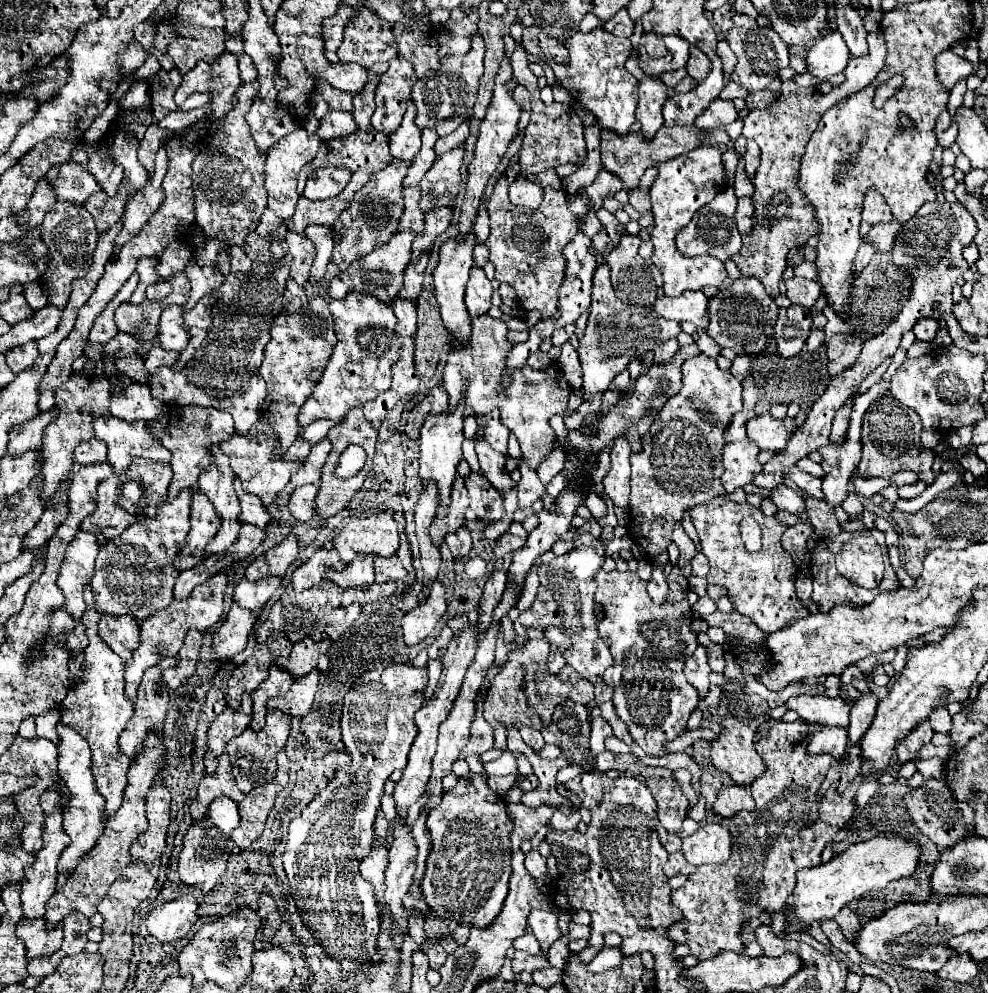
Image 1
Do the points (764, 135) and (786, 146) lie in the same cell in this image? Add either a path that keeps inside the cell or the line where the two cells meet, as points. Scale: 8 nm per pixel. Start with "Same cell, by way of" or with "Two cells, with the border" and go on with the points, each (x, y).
Same cell, by way of (778, 144)

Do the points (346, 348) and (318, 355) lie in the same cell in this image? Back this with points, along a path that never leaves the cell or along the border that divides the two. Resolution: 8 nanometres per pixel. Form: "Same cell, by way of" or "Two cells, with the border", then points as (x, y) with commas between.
Two cells, with the border (311, 394), (319, 378), (323, 375), (333, 348), (338, 342), (334, 329), (333, 313), (330, 312)

